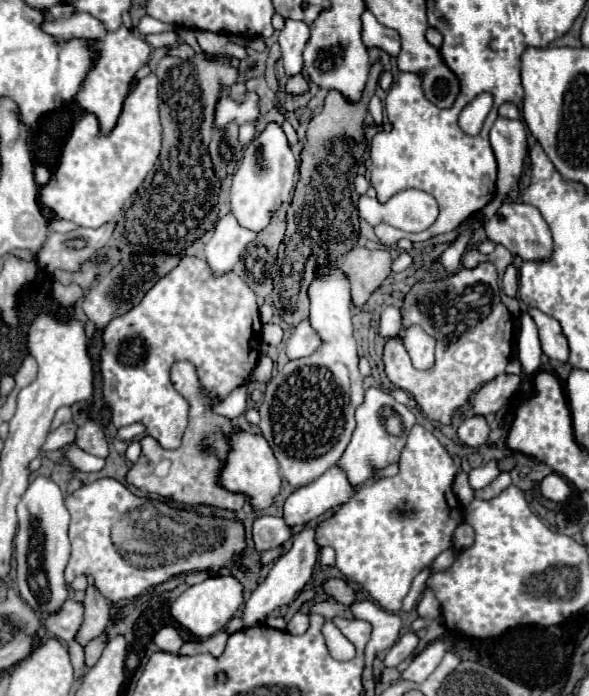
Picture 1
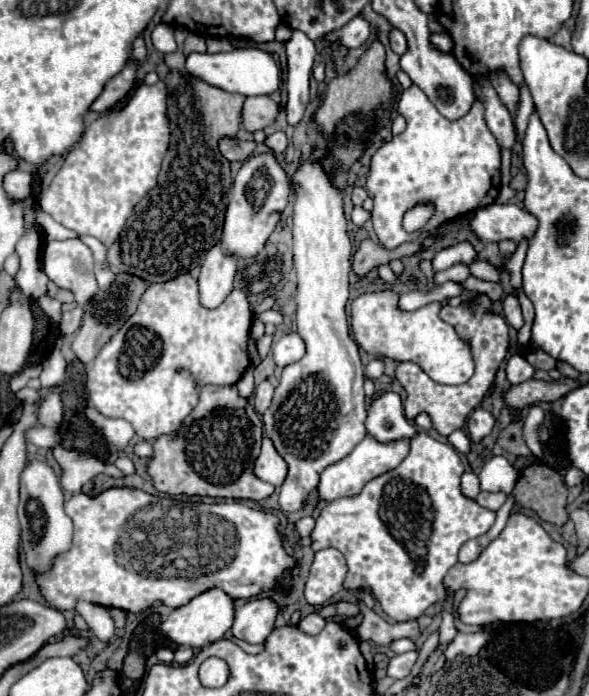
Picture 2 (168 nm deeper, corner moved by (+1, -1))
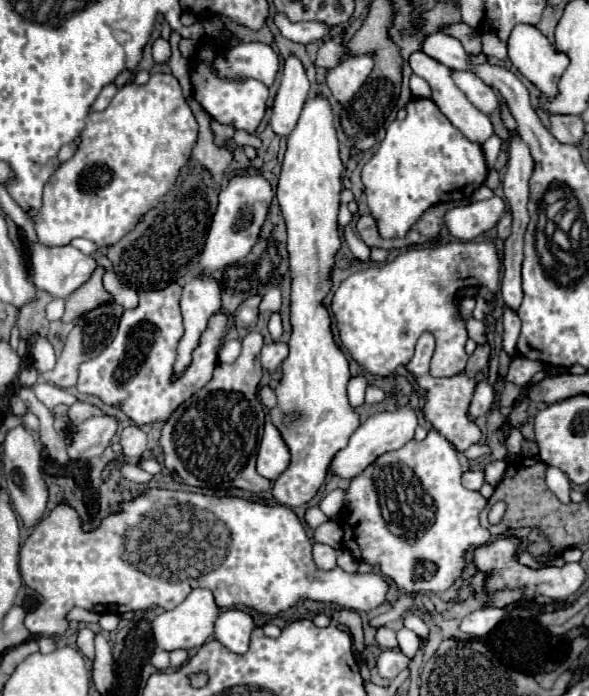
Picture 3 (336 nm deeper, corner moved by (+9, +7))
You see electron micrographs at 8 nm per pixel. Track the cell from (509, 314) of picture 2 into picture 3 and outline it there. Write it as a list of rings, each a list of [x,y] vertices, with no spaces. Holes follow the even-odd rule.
[[[505,308],[503,310],[503,350],[509,354],[511,360],[519,358],[519,352],[517,352],[517,338],[519,338],[519,330],[521,330],[521,320],[517,316],[517,312]]]

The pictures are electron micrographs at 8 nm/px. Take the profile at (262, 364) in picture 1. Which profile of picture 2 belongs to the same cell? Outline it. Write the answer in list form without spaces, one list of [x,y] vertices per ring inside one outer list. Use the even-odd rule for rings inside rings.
[[[263,380],[257,388],[255,388],[255,398],[253,398],[253,406],[255,406],[255,412],[263,414],[269,404],[271,404],[271,396],[273,396],[273,386],[269,380]]]

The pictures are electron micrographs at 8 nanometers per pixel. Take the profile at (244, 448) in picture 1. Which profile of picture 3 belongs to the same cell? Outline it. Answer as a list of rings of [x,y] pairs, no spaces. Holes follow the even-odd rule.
[[[267,418],[265,434],[257,456],[257,472],[273,482],[285,472],[285,468],[289,466],[289,460],[291,460],[291,454],[285,440],[279,436],[279,430],[275,428],[275,424],[271,424],[271,420]]]

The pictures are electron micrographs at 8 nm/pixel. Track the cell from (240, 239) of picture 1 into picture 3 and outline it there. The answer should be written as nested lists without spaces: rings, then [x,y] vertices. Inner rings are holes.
[[[195,276],[183,286],[181,314],[185,334],[177,346],[177,360],[173,366],[171,382],[179,380],[191,366],[193,350],[199,346],[201,334],[207,330],[209,318],[221,308],[221,288],[211,276]]]

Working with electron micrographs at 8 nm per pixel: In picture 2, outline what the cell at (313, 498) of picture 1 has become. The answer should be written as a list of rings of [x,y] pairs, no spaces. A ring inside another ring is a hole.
[[[365,436],[353,448],[353,452],[349,456],[345,456],[343,460],[339,460],[339,462],[335,462],[329,468],[323,470],[319,486],[317,486],[319,500],[331,502],[331,500],[337,500],[337,498],[357,496],[369,480],[373,480],[373,478],[389,472],[391,468],[397,468],[399,462],[407,456],[407,450],[409,450],[409,440],[397,440],[397,442],[391,442],[391,444],[383,444],[383,442],[377,442],[371,436]]]

